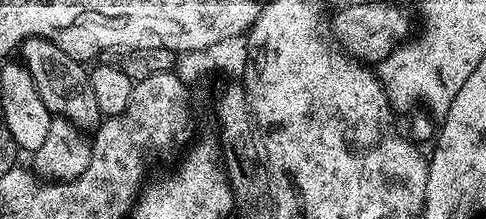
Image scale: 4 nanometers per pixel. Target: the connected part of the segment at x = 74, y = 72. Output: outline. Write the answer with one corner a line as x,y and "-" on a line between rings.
31,36
19,46
18,56
30,78
34,78
34,86
38,86
42,102
53,114
70,121
81,130
95,129
101,123
102,117
98,102
95,101
94,88
90,85
89,69
81,61
58,50
54,42
37,36

